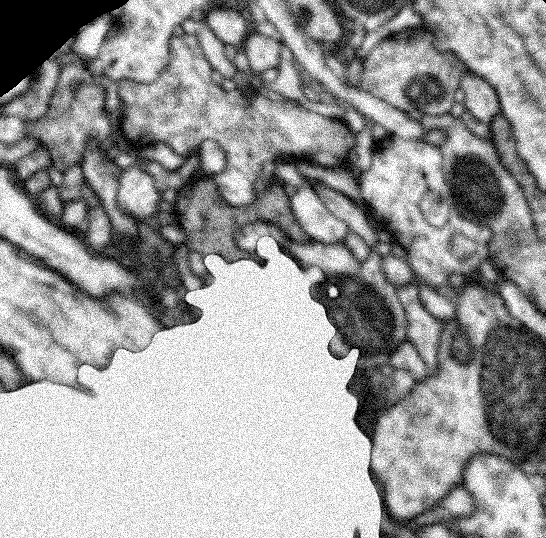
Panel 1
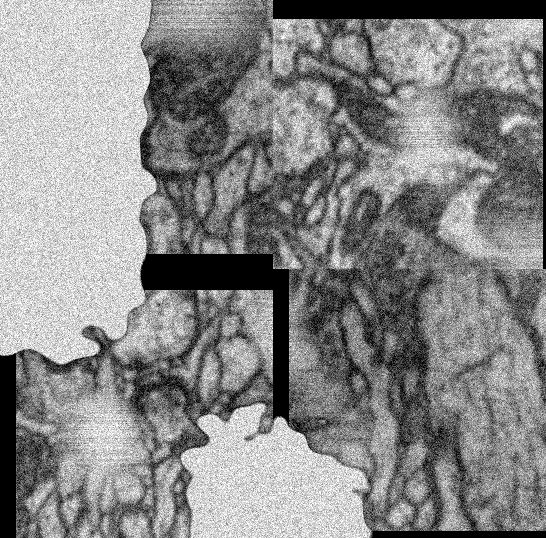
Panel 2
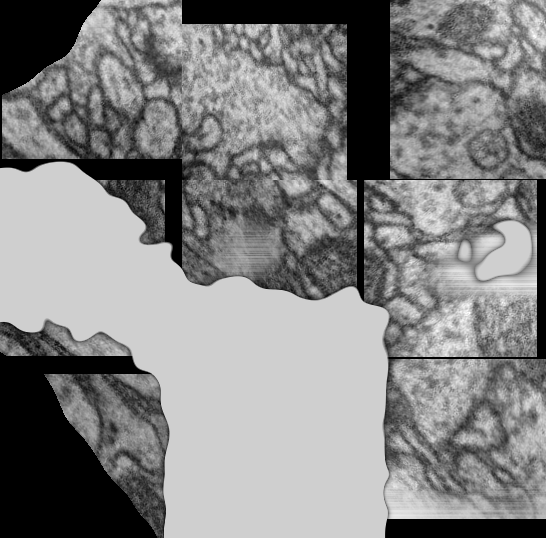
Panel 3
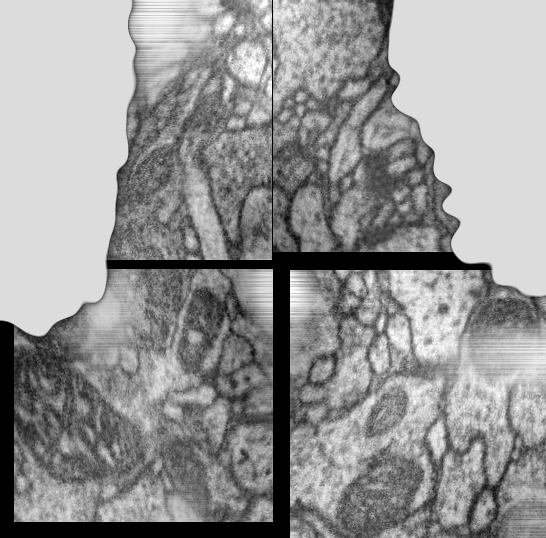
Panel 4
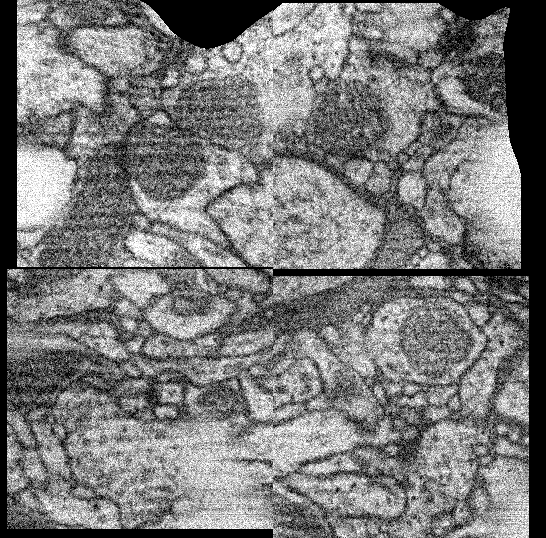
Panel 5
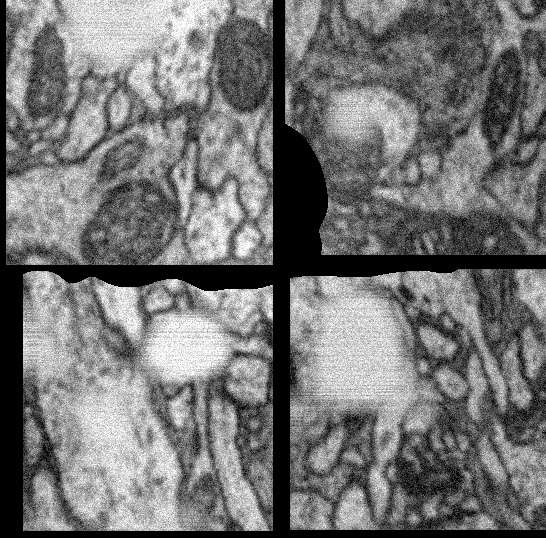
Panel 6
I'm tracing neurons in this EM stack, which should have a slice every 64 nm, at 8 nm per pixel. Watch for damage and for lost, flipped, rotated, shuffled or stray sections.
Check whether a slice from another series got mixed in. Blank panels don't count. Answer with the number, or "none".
5

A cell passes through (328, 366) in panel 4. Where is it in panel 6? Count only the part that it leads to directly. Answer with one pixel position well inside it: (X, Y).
(55, 131)

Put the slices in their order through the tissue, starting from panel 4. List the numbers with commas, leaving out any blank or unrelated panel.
4, 6, 2, 1, 3

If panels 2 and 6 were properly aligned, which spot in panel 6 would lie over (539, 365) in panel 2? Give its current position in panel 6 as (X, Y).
(64, 501)

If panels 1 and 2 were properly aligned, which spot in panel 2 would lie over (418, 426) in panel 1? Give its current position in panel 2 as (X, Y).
(278, 143)

